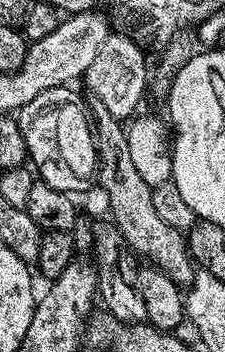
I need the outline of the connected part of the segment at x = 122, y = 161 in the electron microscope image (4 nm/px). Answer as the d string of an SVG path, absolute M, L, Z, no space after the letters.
M95 103L92 108L93 134L95 140L95 150L98 152L98 163L96 180L102 183L102 188L106 191L106 196L110 199L110 208L114 211L113 223L122 234L122 239L139 257L147 256L155 267L159 268L164 274L168 274L178 285L186 286L193 281L196 275L196 265L190 254L190 245L187 237L179 229L168 226L160 214L156 214L156 206L152 206L152 194L154 189L151 184L144 182L140 178L139 171L136 170L132 162L132 154L128 151L128 138L123 121L117 120L104 106Z

